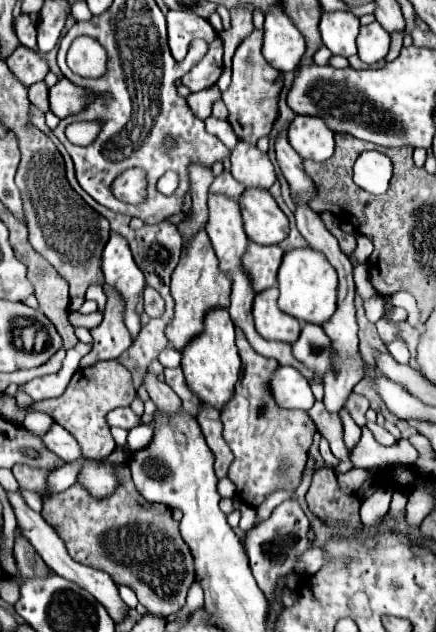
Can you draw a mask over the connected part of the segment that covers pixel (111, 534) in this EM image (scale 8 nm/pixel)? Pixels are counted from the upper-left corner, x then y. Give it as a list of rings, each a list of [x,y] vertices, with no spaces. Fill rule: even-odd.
[[[123,464],[119,466],[119,488],[115,490],[113,496],[105,500],[95,500],[91,498],[81,484],[73,484],[61,494],[51,494],[43,502],[41,516],[57,530],[59,538],[65,542],[69,556],[89,568],[97,568],[107,572],[115,584],[125,584],[135,594],[139,596],[139,602],[151,612],[159,616],[169,616],[175,614],[183,608],[185,596],[195,582],[195,572],[193,572],[193,556],[179,536],[179,522],[173,520],[171,508],[165,504],[153,504],[143,500],[143,496],[135,490],[131,472]]]

